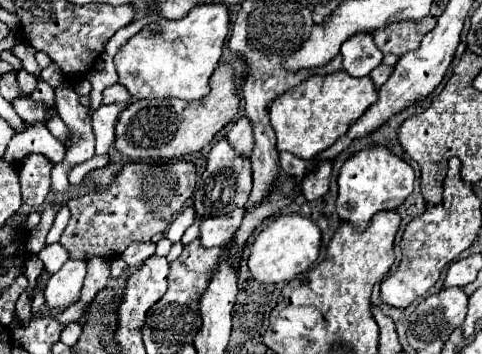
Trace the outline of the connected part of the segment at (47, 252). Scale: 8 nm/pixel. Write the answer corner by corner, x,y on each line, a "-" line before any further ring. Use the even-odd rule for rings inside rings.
60,243
46,245
46,247
38,253
38,257
42,259
44,267
46,267
50,273
56,273
56,271
62,267
62,263
68,261
68,253
66,253
66,249
62,249

